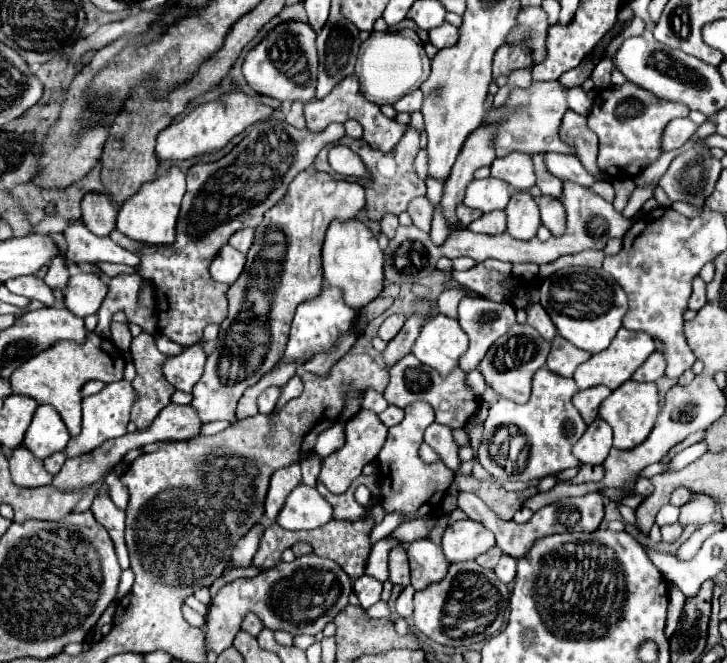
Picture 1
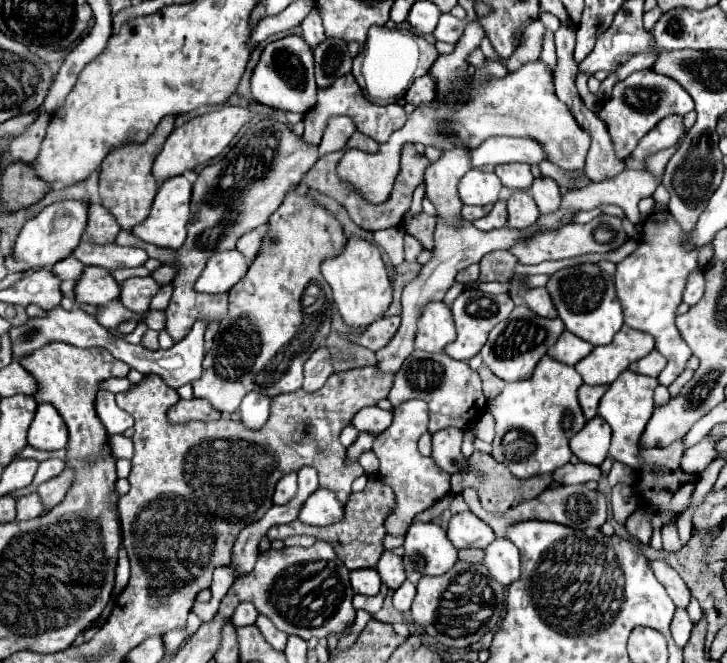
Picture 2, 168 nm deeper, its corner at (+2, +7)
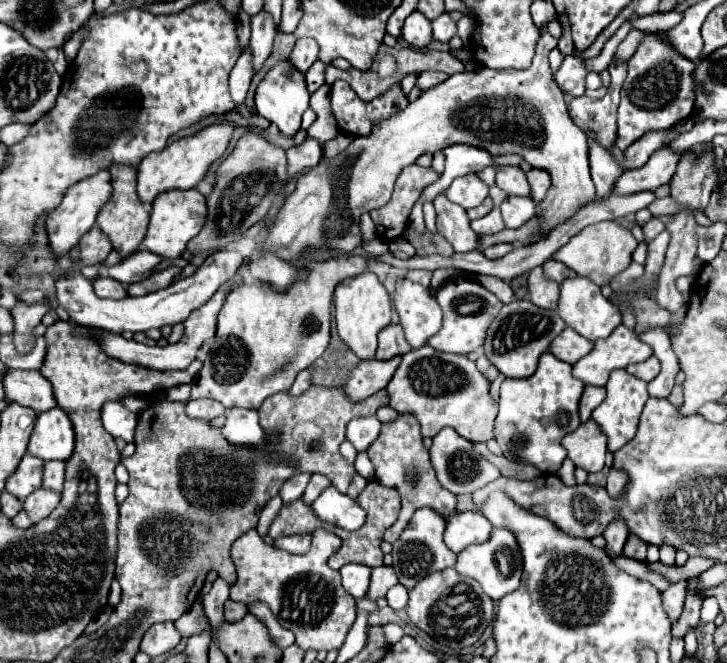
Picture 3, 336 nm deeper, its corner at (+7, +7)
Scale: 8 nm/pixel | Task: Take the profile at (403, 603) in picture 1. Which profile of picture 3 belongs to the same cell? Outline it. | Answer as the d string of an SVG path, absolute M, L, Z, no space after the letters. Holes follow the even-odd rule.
M397 584L387 592L387 604L393 610L403 610L407 606L407 596L409 596L409 592L401 584Z

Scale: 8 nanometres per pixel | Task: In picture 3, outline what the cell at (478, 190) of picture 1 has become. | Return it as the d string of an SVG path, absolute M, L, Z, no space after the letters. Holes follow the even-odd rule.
M471 174L471 176L463 176L463 178L453 180L451 186L447 190L443 190L443 194L447 196L447 200L469 210L469 208L479 206L487 198L489 186L483 184L475 174Z

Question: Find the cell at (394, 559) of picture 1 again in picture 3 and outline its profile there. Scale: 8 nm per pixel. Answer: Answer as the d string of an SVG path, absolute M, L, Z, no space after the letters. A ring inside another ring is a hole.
M377 566L371 570L371 586L369 586L365 598L369 598L369 600L385 598L387 590L395 584L397 584L397 576L395 576L393 568L391 566Z

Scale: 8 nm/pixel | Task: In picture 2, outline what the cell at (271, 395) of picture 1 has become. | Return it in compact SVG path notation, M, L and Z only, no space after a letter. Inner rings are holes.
M248 392L240 404L242 422L248 428L260 428L268 420L268 408L270 408L270 396L262 392Z

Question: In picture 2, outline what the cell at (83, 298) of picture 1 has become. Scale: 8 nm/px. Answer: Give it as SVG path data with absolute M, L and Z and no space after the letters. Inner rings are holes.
M86 266L74 286L74 298L78 304L106 306L108 302L116 300L118 294L120 294L118 282L112 278L108 270L98 266Z

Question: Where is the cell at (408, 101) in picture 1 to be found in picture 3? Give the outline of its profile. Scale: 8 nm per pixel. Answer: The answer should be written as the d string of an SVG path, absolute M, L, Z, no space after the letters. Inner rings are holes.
M429 70L429 72L423 72L423 74L417 78L417 86L419 86L421 90L429 90L429 88L445 82L447 78L449 78L449 76L443 74L443 72L433 72L433 70Z

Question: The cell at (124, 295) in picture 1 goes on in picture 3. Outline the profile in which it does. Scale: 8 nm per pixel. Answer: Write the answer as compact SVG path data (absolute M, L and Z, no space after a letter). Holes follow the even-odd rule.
M169 266L169 268L161 270L161 272L155 272L149 280L143 280L143 282L139 282L139 284L129 286L127 292L129 292L129 296L145 296L145 294L149 294L149 292L155 292L157 288L167 288L181 272L183 272L183 268L179 268L179 266Z

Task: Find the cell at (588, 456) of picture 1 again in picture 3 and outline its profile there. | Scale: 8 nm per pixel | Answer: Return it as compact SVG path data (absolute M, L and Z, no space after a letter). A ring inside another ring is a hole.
M593 420L581 424L575 432L567 434L563 438L563 446L567 448L569 458L577 468L583 468L585 472L603 470L607 454L607 436Z

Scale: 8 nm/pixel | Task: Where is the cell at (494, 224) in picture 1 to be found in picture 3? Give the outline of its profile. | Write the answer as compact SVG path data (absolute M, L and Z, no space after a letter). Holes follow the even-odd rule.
M495 206L487 216L479 218L479 220L473 220L473 222L471 222L471 228L473 228L479 236L501 232L501 230L505 228L505 224L503 224L503 220L501 220L501 212L499 212L499 208Z

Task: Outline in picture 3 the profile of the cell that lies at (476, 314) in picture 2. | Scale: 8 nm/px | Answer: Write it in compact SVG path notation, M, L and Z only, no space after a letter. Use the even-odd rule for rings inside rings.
M451 278L437 290L437 302L443 310L443 326L441 330L427 340L431 348L437 348L441 352L455 352L455 354L469 354L483 346L487 328L495 320L497 312L501 310L501 300L491 294L487 288L483 288L479 282L469 278Z

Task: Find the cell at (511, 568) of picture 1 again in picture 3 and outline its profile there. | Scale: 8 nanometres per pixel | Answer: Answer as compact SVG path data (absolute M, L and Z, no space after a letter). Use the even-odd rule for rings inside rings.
M493 528L491 538L487 542L467 546L463 552L457 554L455 570L461 576L477 580L481 584L483 592L491 600L501 600L505 594L519 588L519 580L521 580L521 574L523 574L523 556L521 556L517 538L507 528Z

